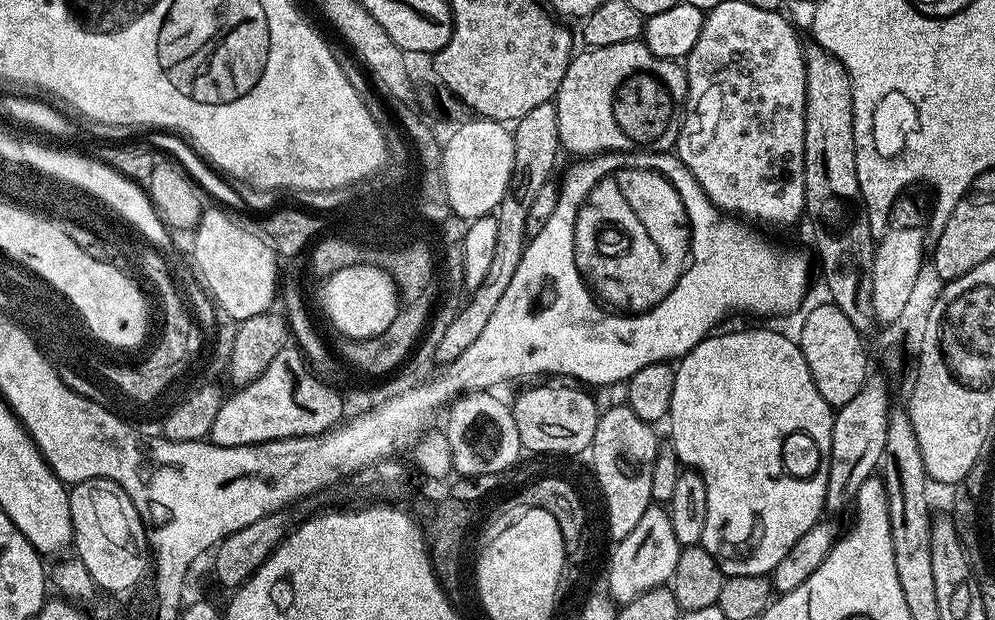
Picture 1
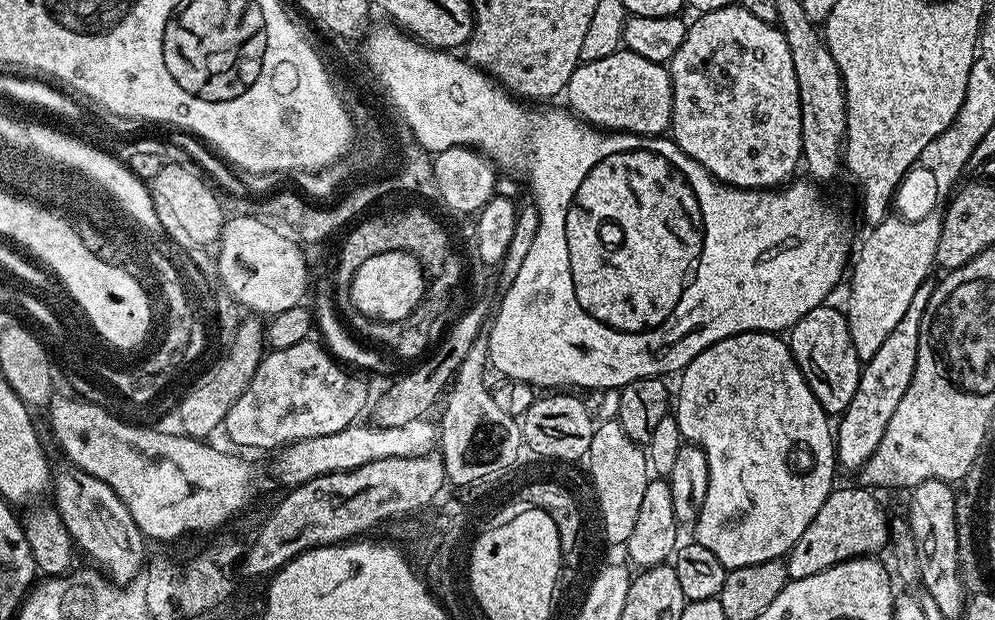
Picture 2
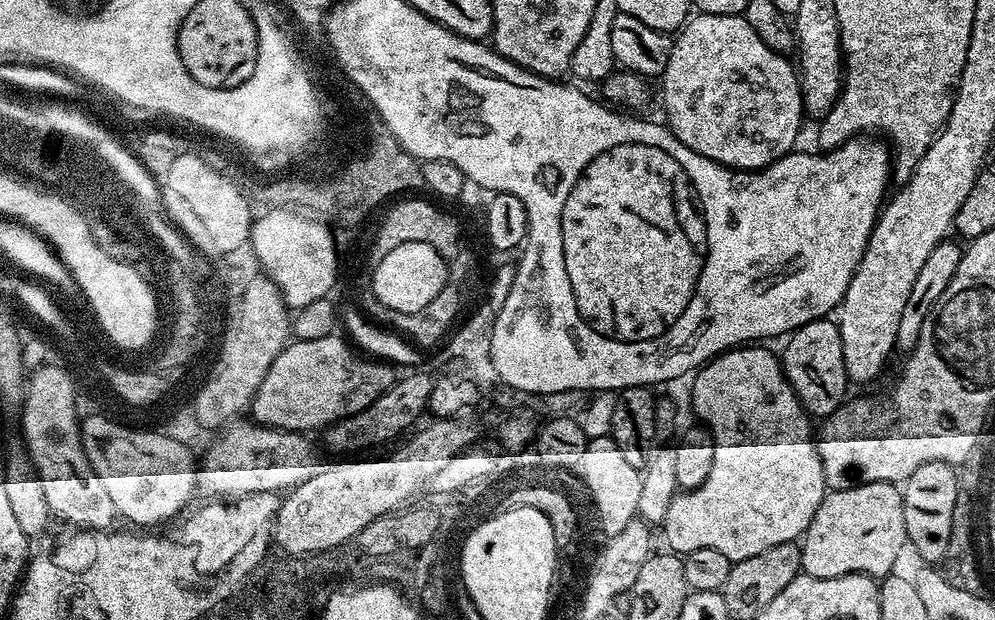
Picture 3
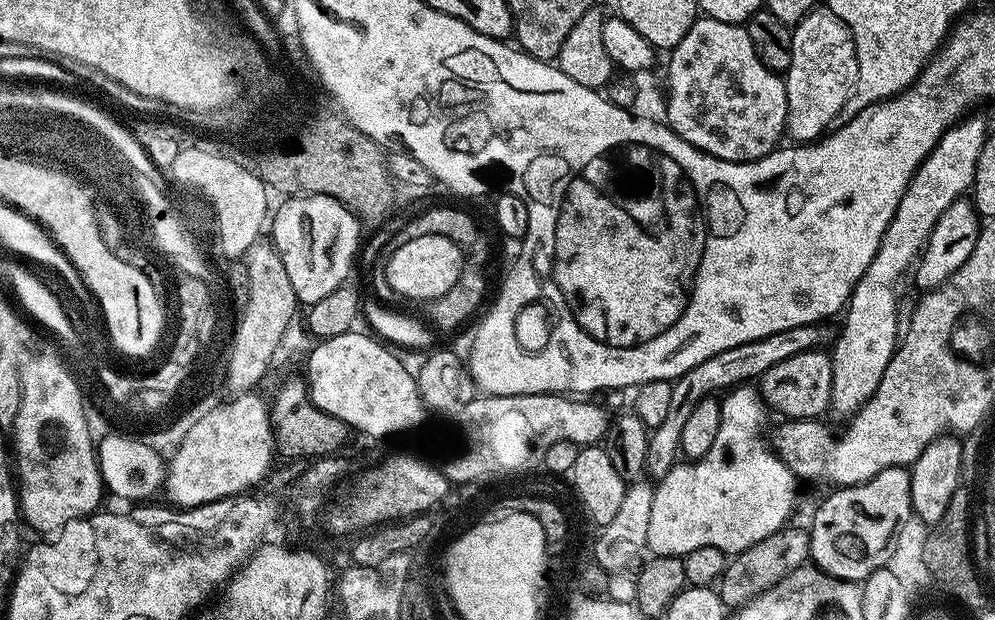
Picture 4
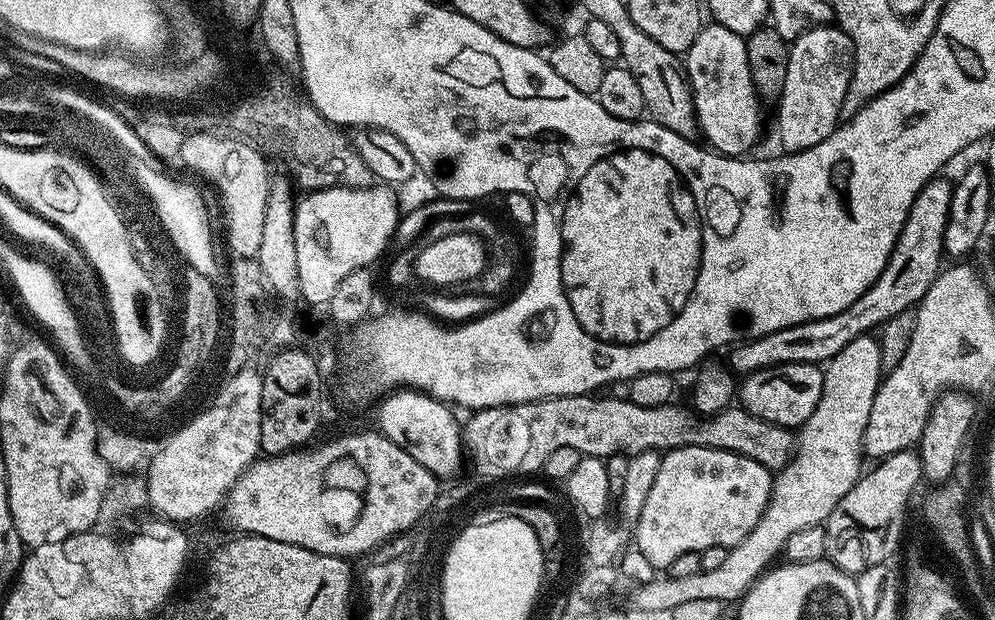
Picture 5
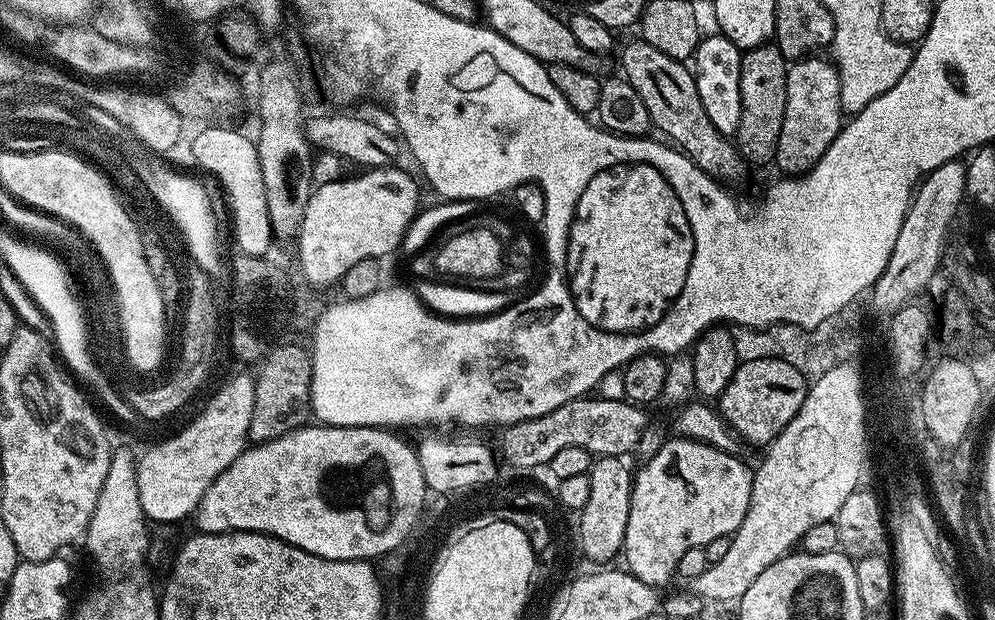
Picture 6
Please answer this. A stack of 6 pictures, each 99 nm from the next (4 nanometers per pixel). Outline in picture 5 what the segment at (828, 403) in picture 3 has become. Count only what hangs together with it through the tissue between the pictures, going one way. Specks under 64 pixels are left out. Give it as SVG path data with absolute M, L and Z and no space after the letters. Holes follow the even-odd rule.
M779 364L773 368L760 368L743 377L738 388L738 400L750 414L783 428L799 429L814 414L818 398L822 398L824 368L818 364Z

